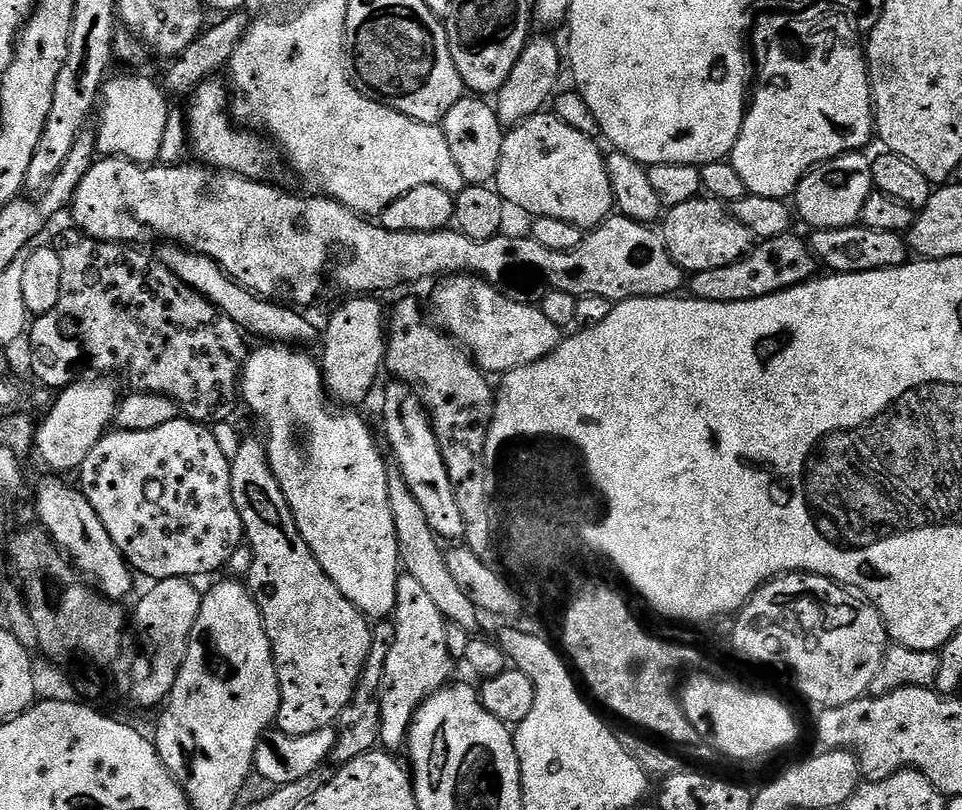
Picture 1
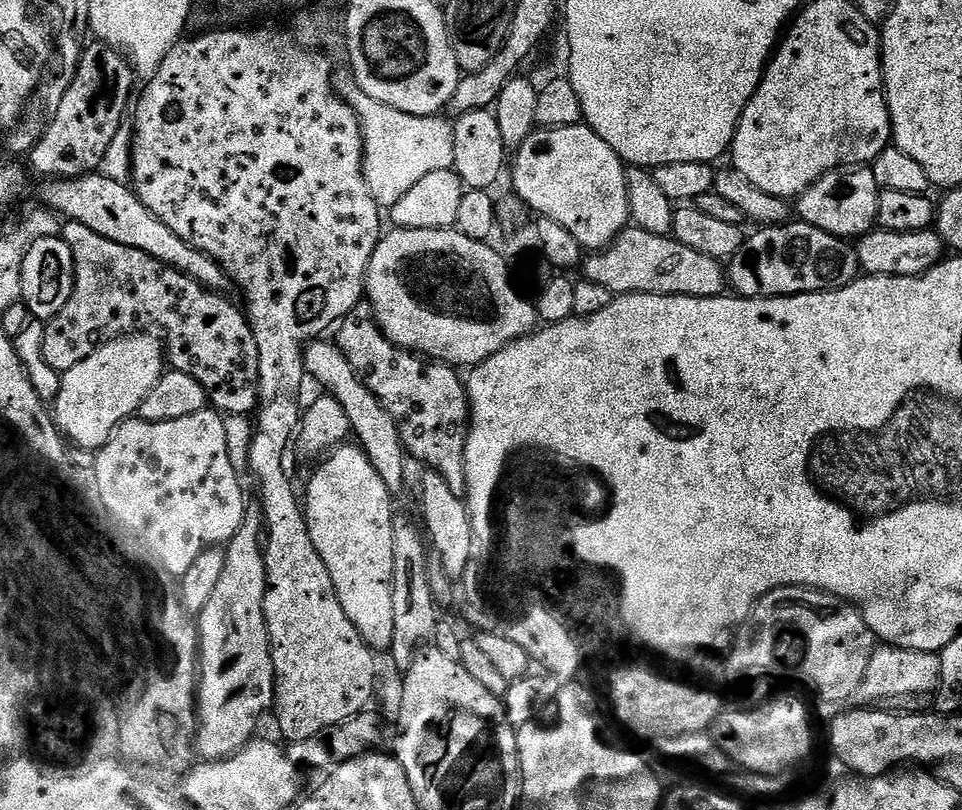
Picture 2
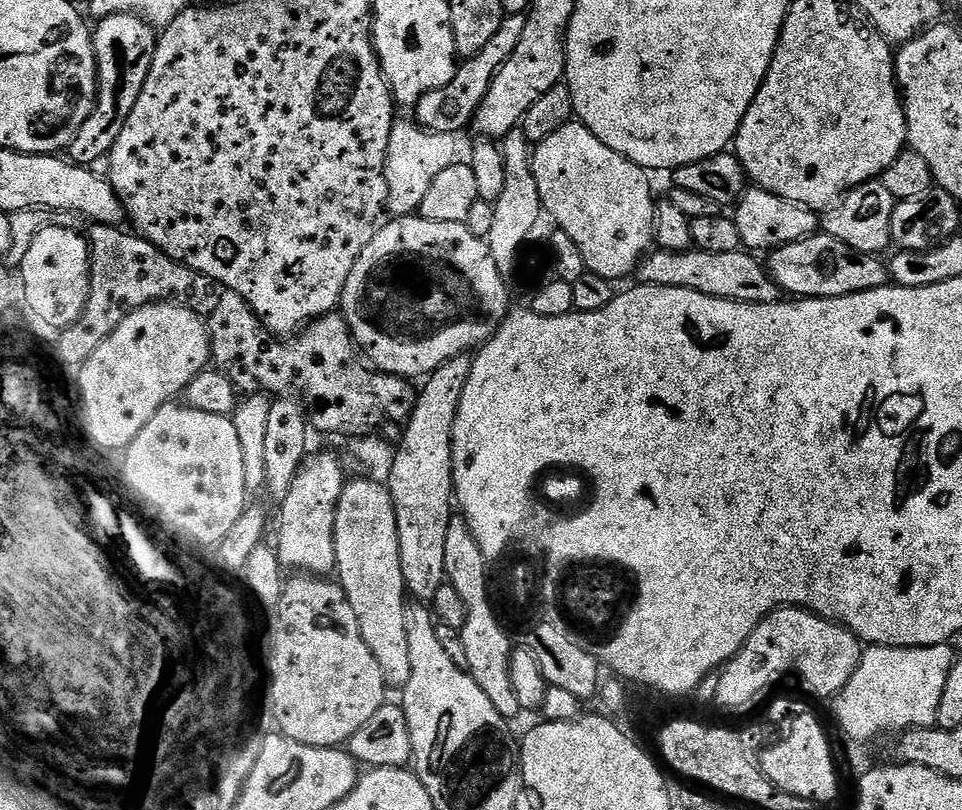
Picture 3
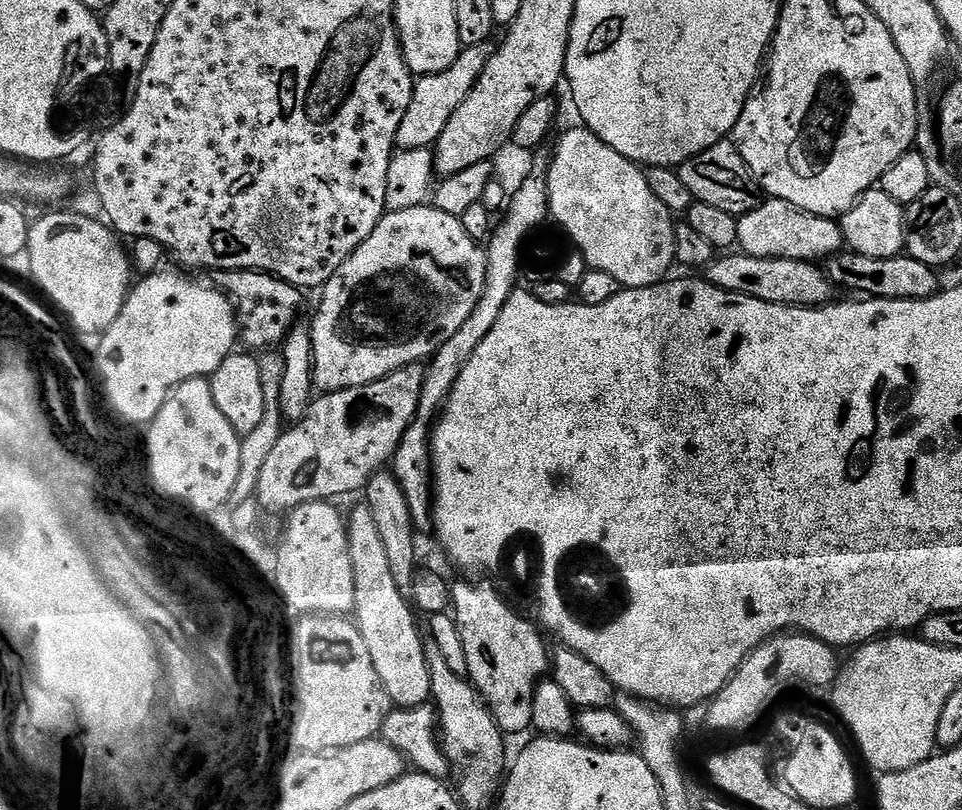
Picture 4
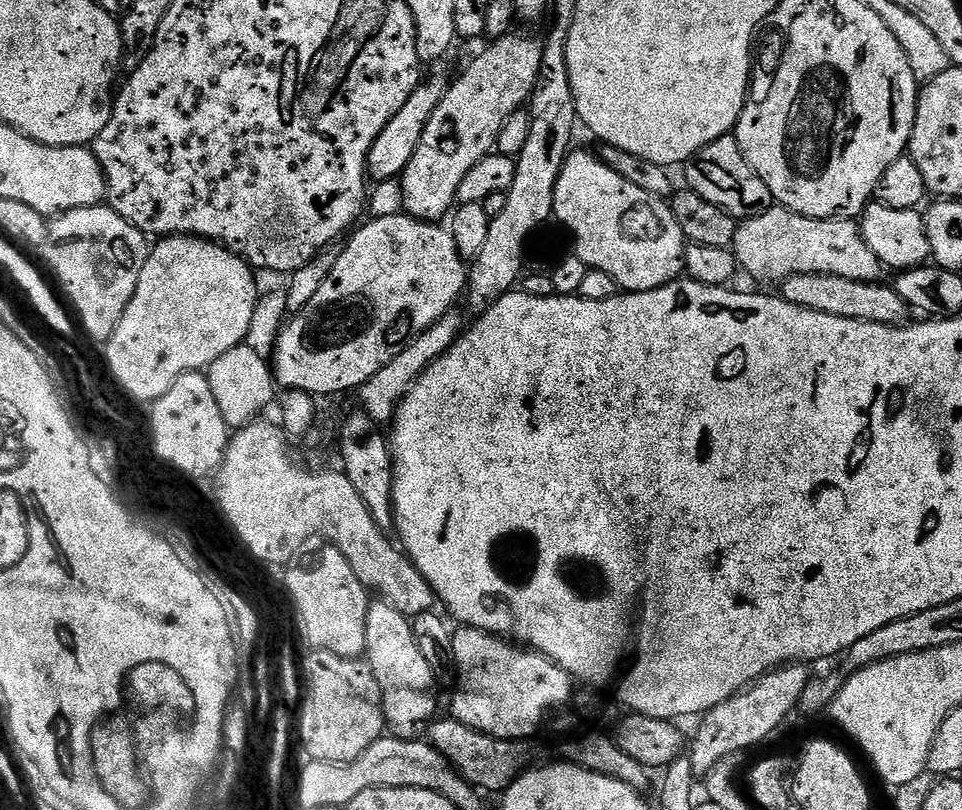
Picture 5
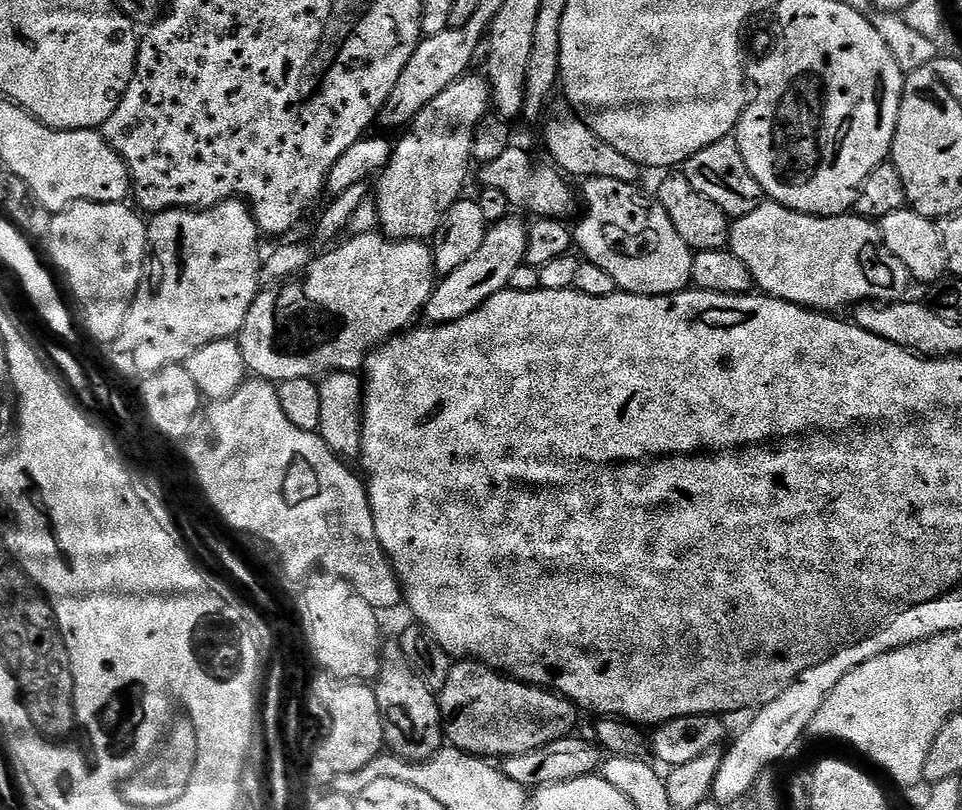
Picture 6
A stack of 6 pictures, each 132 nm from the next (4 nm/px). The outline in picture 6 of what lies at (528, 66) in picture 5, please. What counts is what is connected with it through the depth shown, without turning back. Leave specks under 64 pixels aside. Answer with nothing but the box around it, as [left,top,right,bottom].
[374,74,492,241]

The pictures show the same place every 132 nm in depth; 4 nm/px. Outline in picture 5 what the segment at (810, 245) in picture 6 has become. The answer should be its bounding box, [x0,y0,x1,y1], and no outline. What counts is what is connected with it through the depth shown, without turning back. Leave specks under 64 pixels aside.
[731,206,882,282]

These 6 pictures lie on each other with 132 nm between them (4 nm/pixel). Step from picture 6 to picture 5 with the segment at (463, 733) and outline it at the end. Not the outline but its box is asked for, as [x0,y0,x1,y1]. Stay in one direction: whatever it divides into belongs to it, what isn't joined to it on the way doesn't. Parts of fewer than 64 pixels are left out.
[451,626,574,740]

